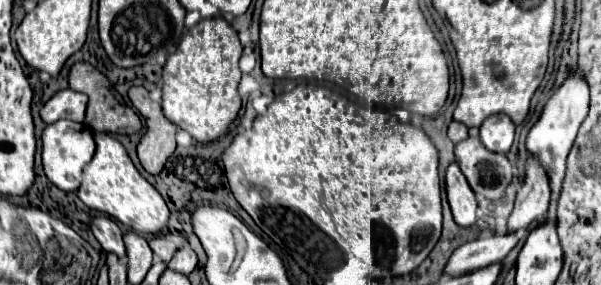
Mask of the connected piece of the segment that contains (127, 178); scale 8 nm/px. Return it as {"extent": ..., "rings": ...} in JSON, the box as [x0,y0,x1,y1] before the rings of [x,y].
{"extent":[78,132,170,234],"rings":[[[94,132],[96,152],[88,166],[84,166],[82,172],[82,184],[78,188],[78,198],[92,210],[106,212],[114,220],[122,222],[124,226],[140,232],[140,234],[158,234],[166,228],[170,210],[164,202],[164,198],[158,194],[158,190],[146,182],[132,160],[128,158],[124,146],[112,138],[110,134]]]}

